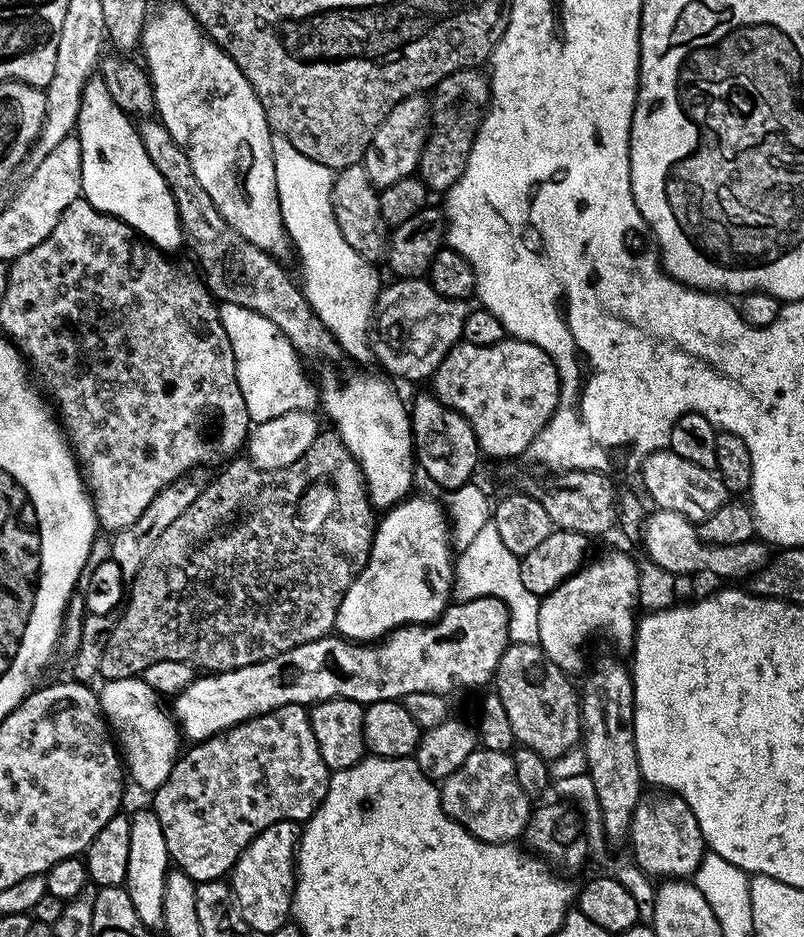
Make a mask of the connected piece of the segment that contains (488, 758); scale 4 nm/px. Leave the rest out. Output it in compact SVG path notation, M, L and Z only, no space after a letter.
M477 747L458 766L458 770L444 777L439 785L442 810L458 822L474 838L491 844L506 844L521 839L530 815L530 797L514 778L514 762L507 752Z

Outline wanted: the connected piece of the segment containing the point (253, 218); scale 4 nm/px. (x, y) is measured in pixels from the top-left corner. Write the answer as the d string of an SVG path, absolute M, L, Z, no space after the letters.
M180 2L166 5L157 16L155 13L149 19L140 36L140 43L144 52L143 63L152 79L156 99L155 115L166 126L166 130L170 130L174 142L184 146L186 158L190 158L190 166L198 182L202 182L206 194L214 198L214 206L218 206L222 218L226 218L226 222L230 222L230 226L234 226L234 230L238 230L246 242L254 242L254 246L269 252L271 256L284 258L290 252L290 241L288 231L284 229L276 189L278 169L272 157L274 133L268 127L262 102L258 102L242 70L238 70L224 49L219 48L209 36L205 36L200 25Z

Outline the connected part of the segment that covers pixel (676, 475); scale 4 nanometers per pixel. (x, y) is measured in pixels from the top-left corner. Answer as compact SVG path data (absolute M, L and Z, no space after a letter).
M670 450L650 453L640 467L638 479L644 483L657 509L674 510L693 522L710 518L714 510L718 510L730 499L728 487L720 481L713 469L694 466L694 462L686 462L686 458L678 458L678 454Z

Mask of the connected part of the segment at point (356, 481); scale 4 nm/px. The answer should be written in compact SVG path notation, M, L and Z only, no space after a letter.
M321 431L310 450L306 450L306 454L298 458L298 462L290 462L290 466L282 466L278 470L262 470L247 458L233 459L225 463L220 470L220 477L210 481L208 485L205 483L196 501L182 514L178 514L178 518L174 518L174 522L162 533L162 538L154 542L154 546L146 554L142 570L138 570L138 574L130 581L126 603L122 608L124 613L119 613L114 630L108 635L102 650L100 676L104 680L140 676L150 666L154 666L154 662L186 662L191 664L193 669L203 670L208 674L229 672L251 664L260 664L263 660L274 658L286 650L294 650L306 642L314 642L335 629L336 615L343 595L360 571L367 566L373 533L378 523L377 513L368 498L368 488L364 484L360 464L346 448L342 438L336 435L335 431Z

